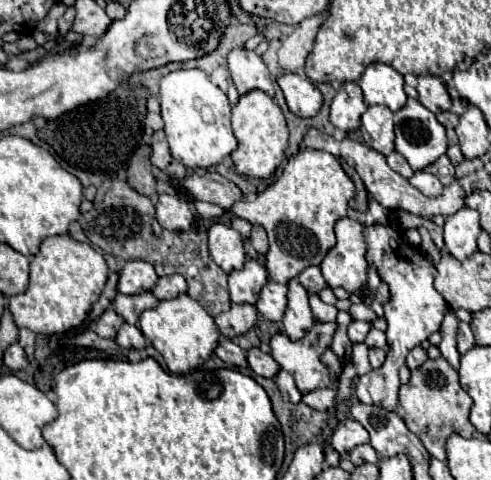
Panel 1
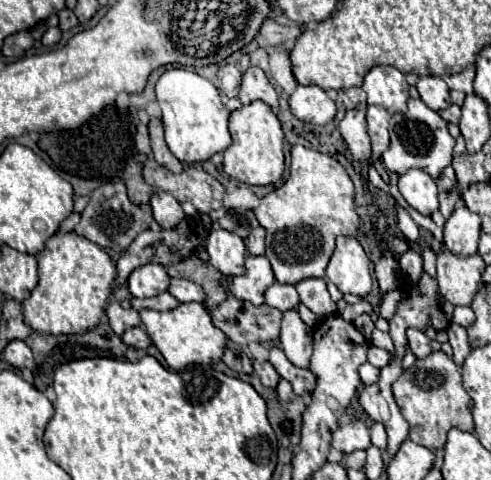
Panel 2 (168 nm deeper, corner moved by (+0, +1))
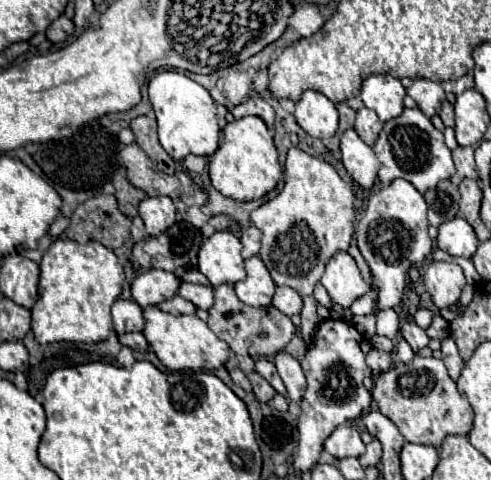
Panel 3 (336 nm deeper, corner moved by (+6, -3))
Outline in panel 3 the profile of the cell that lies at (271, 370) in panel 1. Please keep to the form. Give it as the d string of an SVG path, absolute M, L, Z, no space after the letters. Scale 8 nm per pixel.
M250 371L250 373L248 373L248 379L250 379L250 383L252 383L252 389L254 389L254 395L256 395L258 401L268 403L268 401L274 397L274 387L272 387L260 373Z

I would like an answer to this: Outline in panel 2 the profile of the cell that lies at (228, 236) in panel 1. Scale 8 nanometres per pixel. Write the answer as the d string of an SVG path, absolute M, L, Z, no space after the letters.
M214 227L206 241L206 251L210 255L210 265L220 271L226 277L244 275L244 259L246 259L246 247L242 237Z

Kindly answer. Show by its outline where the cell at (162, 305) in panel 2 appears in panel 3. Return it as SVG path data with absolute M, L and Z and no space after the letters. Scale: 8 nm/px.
M174 295L174 297L168 299L168 301L162 301L162 303L156 305L156 307L162 309L162 311L166 311L166 313L170 313L170 315L188 315L188 313L194 313L194 311L196 311L196 307L194 307L190 301L182 299L182 297L178 297L178 295Z

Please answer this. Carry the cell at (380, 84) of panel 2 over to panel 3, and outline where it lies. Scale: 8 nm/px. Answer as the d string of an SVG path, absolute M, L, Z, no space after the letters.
M370 75L364 79L362 91L360 91L364 105L376 111L382 123L402 113L404 95L406 95L406 89L402 87L400 79L392 75Z

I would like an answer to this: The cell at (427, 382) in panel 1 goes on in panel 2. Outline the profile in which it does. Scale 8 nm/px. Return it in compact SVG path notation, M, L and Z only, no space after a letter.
M442 351L430 353L424 359L416 359L410 369L404 369L392 383L392 393L404 419L410 423L410 439L418 445L438 451L446 445L448 429L456 427L462 431L474 431L472 399L462 387L458 365Z

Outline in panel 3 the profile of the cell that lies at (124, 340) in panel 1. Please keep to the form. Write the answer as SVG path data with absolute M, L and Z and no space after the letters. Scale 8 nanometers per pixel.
M124 333L118 337L122 345L134 349L134 351L146 351L148 349L148 341L142 333Z

